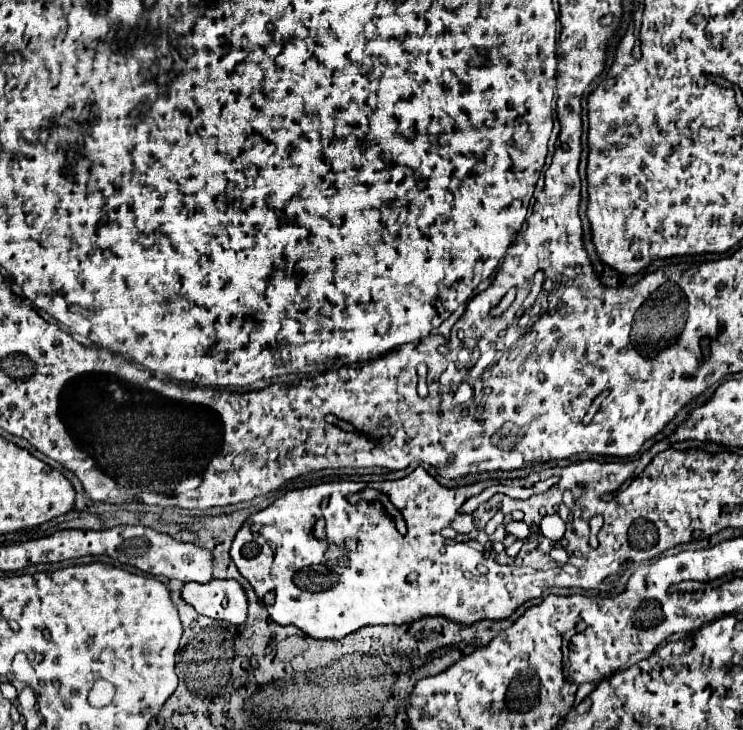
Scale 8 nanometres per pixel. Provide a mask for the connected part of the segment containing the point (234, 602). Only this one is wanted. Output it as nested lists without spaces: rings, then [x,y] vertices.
[[[210,580],[206,584],[192,582],[184,584],[180,594],[198,614],[214,620],[240,624],[248,614],[246,594],[236,580]]]

